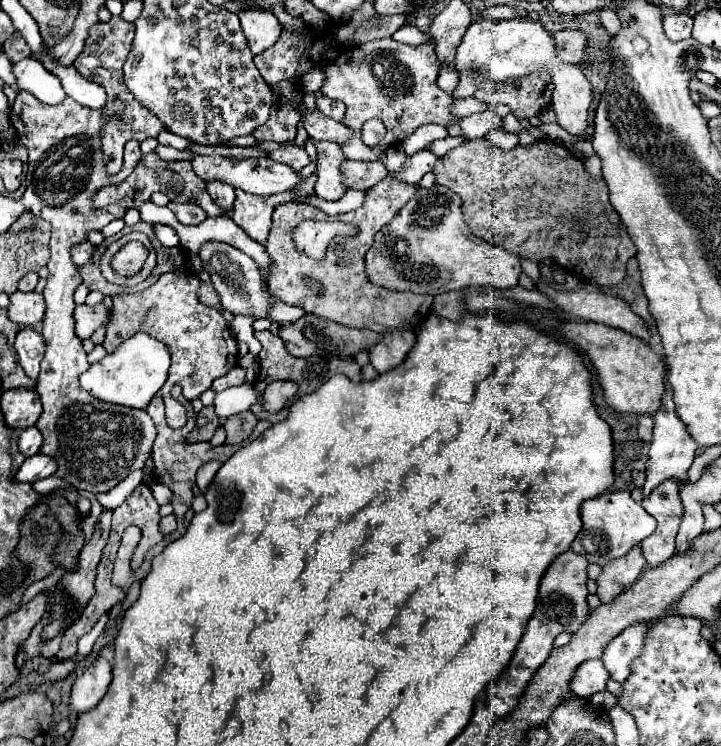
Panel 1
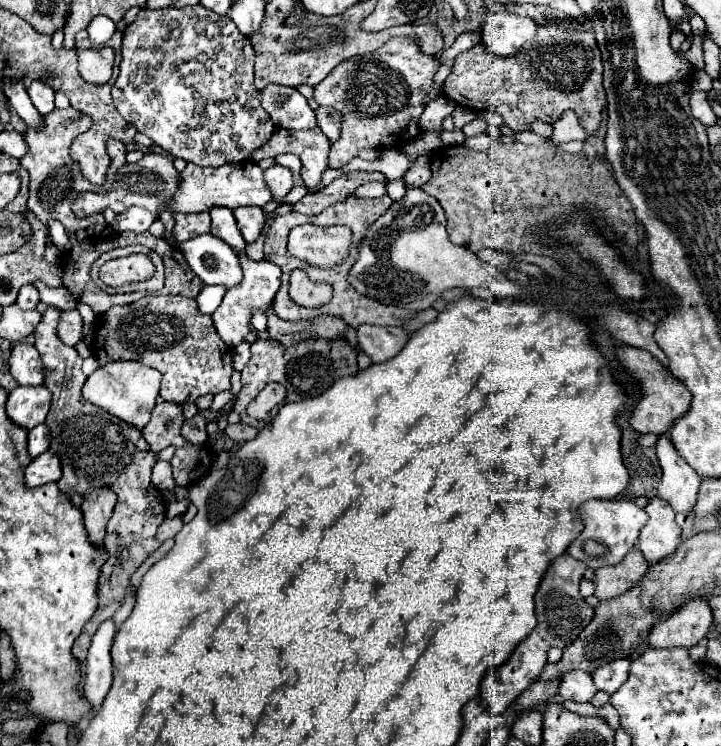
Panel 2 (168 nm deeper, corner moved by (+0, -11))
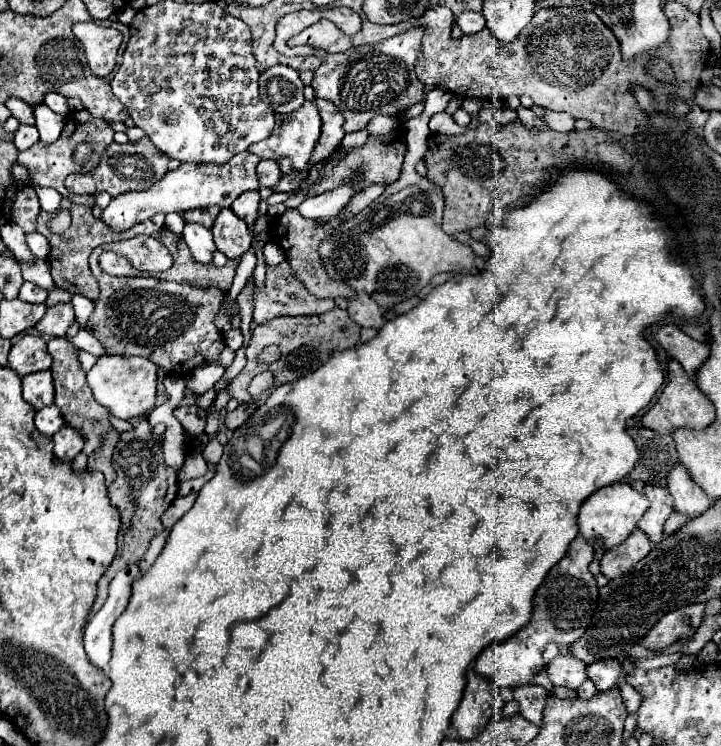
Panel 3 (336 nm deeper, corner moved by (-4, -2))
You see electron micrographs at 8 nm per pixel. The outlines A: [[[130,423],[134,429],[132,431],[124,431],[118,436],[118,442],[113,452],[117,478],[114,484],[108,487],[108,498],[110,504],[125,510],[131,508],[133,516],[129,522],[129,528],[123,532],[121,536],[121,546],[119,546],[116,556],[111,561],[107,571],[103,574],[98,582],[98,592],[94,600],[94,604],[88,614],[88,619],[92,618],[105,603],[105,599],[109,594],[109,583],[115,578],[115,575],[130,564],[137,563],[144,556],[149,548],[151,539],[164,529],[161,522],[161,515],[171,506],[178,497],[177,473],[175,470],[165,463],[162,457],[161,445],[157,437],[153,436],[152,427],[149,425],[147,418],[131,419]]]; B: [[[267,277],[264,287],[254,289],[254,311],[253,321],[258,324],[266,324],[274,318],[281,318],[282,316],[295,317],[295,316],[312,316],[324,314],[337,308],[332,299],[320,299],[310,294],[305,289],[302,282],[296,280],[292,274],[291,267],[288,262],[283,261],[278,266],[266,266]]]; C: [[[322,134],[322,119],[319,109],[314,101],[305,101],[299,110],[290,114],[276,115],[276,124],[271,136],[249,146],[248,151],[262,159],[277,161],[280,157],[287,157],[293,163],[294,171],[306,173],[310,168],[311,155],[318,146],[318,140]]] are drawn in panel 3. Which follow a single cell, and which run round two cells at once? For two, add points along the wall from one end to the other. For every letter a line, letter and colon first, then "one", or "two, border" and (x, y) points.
A: one
B: one
C: one

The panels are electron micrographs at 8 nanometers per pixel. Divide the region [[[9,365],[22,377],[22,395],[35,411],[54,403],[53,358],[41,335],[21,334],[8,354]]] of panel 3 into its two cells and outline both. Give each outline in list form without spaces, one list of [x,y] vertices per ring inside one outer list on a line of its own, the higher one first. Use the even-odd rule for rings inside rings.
[[[21,334],[8,354],[9,365],[18,376],[51,369],[53,358],[41,335]]]
[[[51,369],[34,372],[22,377],[22,395],[35,411],[54,403],[54,380]]]

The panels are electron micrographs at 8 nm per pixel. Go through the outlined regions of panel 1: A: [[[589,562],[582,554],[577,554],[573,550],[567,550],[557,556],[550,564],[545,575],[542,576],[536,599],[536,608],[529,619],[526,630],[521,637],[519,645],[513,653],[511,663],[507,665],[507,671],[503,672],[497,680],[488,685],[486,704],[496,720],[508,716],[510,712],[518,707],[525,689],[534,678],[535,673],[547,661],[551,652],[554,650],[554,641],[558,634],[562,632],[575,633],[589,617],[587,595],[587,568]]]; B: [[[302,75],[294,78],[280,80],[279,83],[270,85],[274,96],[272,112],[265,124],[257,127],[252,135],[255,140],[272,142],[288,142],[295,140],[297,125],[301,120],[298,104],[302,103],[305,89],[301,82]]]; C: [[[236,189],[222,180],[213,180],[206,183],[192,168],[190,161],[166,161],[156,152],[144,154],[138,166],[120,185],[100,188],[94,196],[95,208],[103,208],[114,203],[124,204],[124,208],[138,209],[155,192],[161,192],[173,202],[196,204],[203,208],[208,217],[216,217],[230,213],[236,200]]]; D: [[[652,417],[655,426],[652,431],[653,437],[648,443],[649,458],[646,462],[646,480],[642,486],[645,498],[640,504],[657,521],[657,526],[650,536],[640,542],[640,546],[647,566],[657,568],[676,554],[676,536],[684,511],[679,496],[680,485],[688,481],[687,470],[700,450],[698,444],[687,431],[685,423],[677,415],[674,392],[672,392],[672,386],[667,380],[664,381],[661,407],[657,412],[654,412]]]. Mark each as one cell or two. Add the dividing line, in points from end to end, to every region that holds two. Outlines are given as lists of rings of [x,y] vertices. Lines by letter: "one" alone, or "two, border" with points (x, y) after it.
A: one
B: one
C: two, border (206, 183), (206, 192), (229, 212)
D: two, border (680, 484), (672, 478), (667, 478), (659, 483), (646, 498)

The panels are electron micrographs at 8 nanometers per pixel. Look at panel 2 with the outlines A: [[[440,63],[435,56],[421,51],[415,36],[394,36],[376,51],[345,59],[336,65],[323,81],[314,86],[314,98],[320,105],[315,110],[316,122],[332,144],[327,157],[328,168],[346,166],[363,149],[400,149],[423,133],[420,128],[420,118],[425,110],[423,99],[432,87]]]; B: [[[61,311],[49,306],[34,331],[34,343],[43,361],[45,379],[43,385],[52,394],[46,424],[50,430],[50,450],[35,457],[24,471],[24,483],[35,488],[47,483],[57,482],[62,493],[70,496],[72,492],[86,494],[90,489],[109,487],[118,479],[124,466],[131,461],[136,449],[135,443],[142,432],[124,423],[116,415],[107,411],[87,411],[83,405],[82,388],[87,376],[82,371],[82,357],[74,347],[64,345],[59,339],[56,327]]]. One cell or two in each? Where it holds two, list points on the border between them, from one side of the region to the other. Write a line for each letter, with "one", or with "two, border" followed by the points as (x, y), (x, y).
A: two, border (320, 106), (332, 106), (341, 115), (339, 135), (332, 144)
B: two, border (49, 450), (59, 459), (61, 474), (58, 482)

